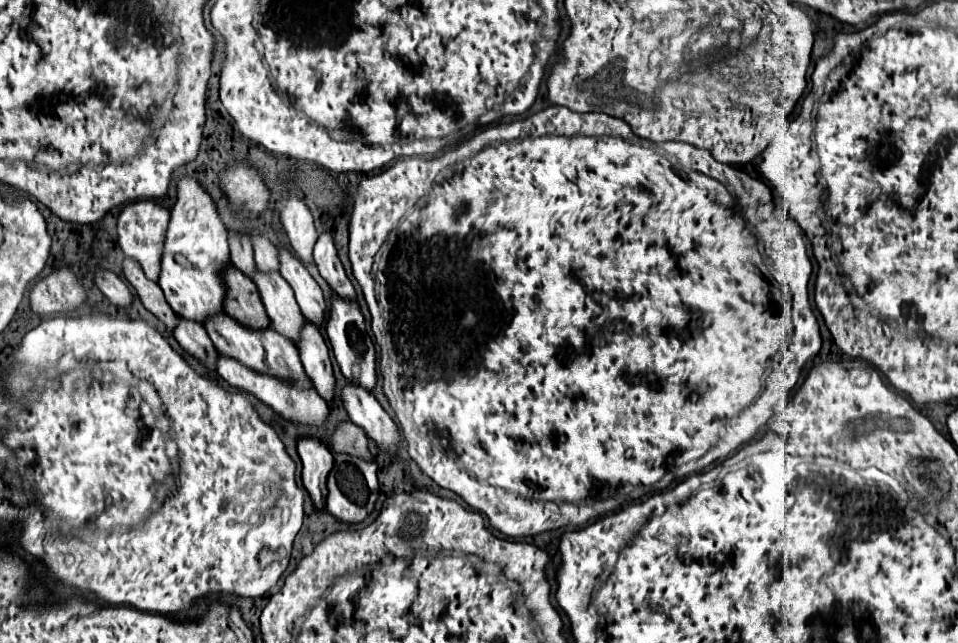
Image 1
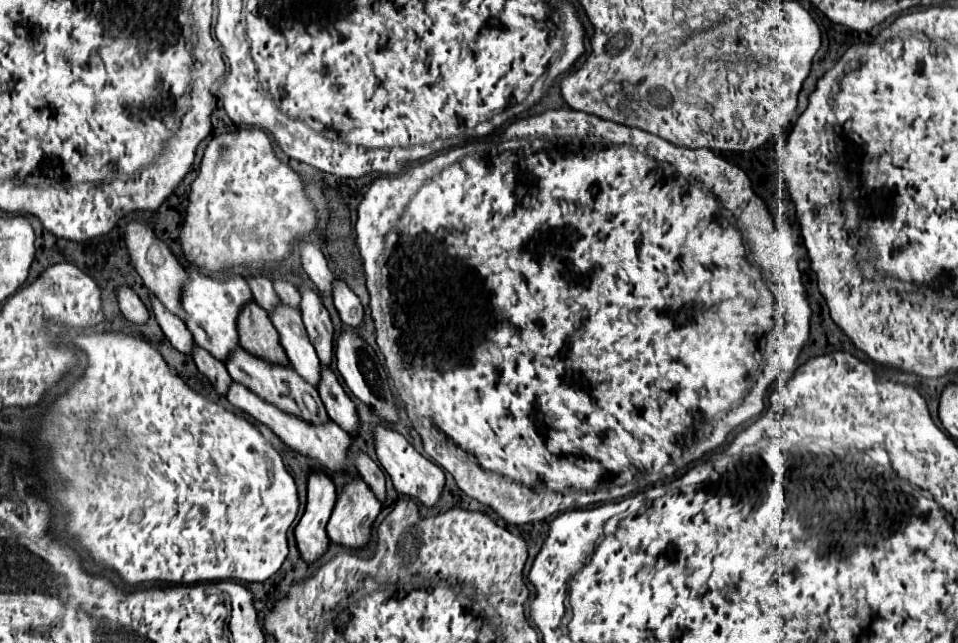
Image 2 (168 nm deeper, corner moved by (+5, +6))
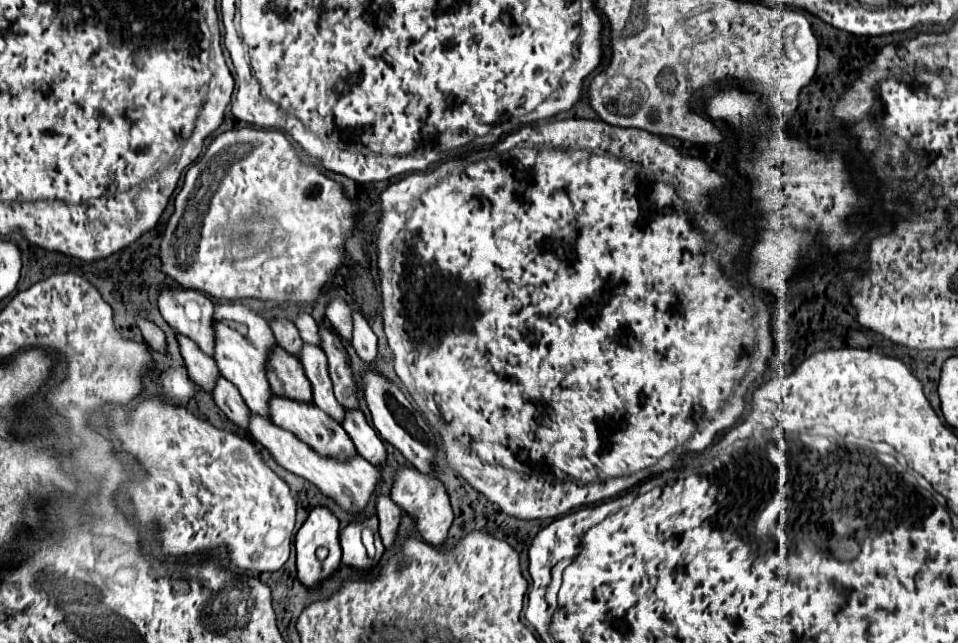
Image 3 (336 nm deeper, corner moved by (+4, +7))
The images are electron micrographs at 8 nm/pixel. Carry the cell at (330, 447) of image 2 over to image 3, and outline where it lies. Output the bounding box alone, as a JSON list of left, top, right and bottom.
[249,412,381,514]

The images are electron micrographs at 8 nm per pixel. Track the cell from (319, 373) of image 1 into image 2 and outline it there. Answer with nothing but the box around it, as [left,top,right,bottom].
[318,367,360,437]

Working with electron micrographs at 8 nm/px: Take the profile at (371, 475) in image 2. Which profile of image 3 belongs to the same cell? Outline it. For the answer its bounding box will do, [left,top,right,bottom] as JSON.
[375,494,401,548]

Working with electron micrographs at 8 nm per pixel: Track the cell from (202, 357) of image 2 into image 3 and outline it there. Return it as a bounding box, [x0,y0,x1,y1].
[213,376,247,430]

